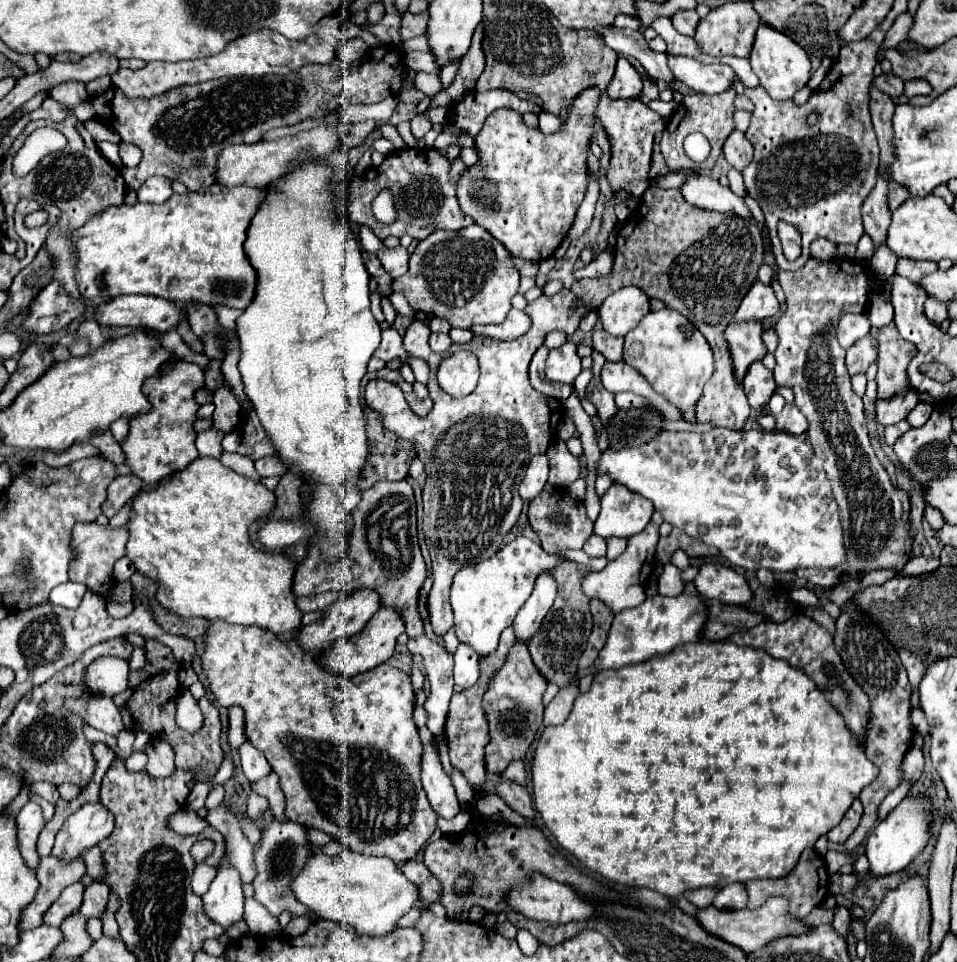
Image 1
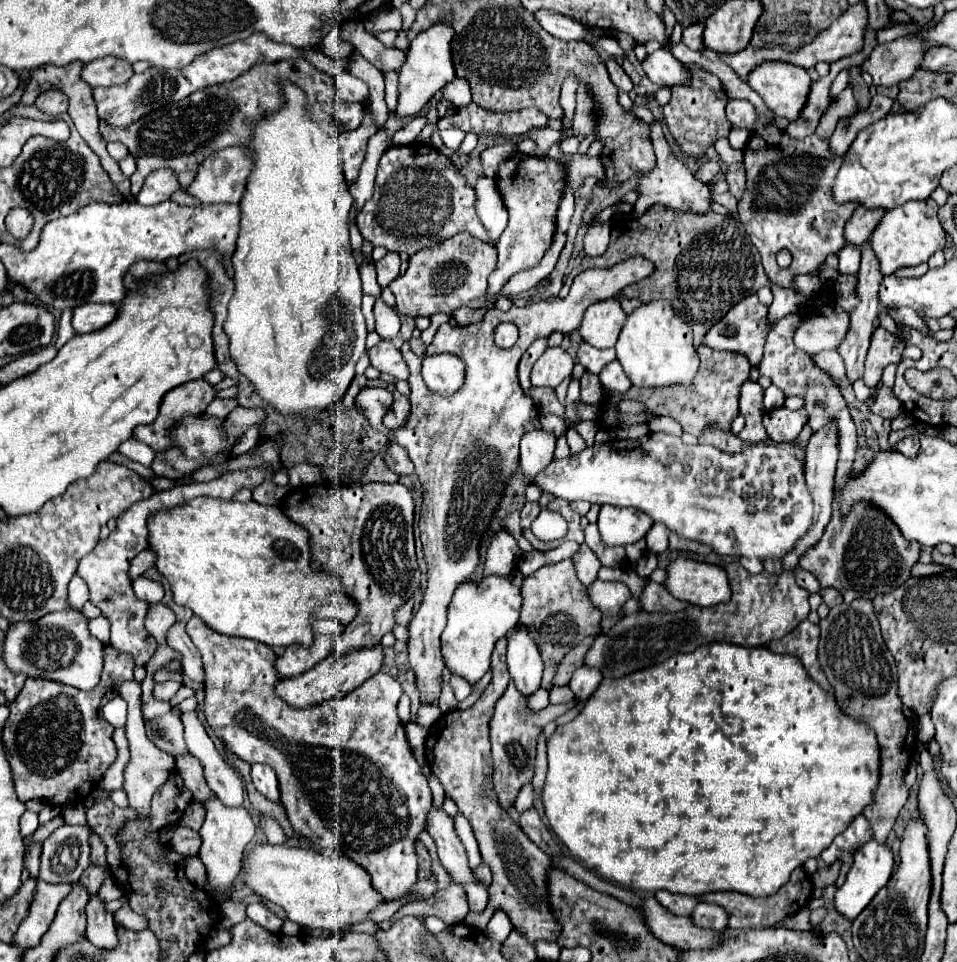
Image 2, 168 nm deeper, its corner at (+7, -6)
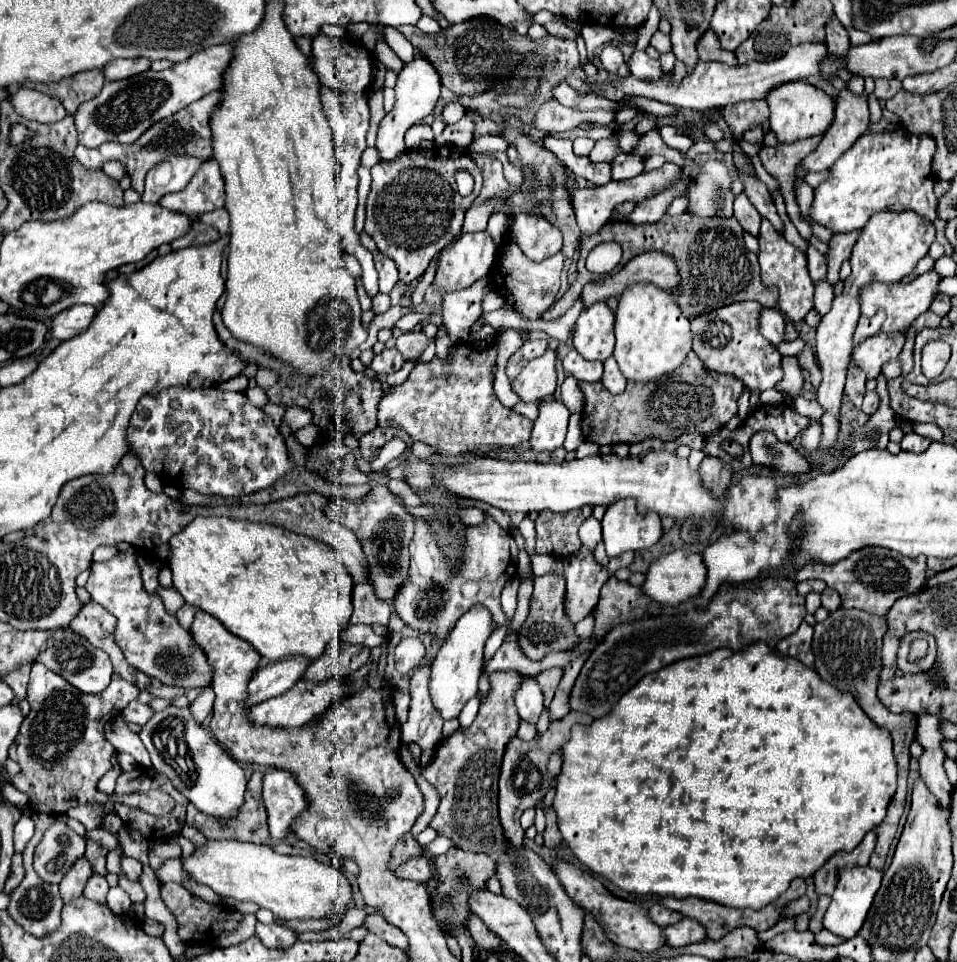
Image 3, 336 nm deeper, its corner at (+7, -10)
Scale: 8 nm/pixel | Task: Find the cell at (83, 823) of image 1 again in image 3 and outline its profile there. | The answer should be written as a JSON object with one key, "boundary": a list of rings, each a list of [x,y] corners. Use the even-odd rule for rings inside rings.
{"boundary":[[[55,820],[35,848],[33,868],[47,884],[59,884],[83,854],[85,838]]]}

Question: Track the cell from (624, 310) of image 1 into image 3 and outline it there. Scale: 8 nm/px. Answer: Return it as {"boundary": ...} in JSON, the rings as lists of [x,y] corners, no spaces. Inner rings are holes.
{"boundary":[[[597,302],[585,308],[575,322],[573,346],[587,360],[607,360],[615,346],[615,312],[605,304]]]}

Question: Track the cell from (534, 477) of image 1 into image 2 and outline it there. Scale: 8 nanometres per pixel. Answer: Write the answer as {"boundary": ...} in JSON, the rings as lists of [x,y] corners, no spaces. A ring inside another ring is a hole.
{"boundary":[[[531,430],[521,438],[521,478],[525,484],[551,462],[555,450],[555,434],[547,430]]]}

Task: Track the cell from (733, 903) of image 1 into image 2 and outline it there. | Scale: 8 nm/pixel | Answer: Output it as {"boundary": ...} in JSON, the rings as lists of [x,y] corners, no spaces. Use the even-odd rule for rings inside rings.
{"boundary":[[[699,902],[695,906],[695,912],[691,914],[691,920],[695,922],[697,928],[711,928],[711,930],[725,930],[727,926],[727,912],[715,904]]]}

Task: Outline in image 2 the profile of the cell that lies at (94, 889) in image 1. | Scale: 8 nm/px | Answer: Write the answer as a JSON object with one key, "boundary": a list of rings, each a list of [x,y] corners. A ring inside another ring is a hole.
{"boundary":[[[91,864],[87,868],[87,872],[83,872],[81,876],[81,884],[87,886],[89,894],[97,894],[99,892],[99,886],[103,884],[103,880],[109,876],[109,870],[107,868],[101,868],[101,866],[95,866]]]}

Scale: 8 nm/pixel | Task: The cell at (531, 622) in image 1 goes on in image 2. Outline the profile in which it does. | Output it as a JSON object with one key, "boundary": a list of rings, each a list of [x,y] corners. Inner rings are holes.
{"boundary":[[[519,624],[517,632],[509,640],[507,646],[507,666],[511,680],[515,682],[515,688],[523,696],[531,696],[541,686],[541,674],[543,674],[543,662],[539,656],[539,650],[535,642],[529,638],[527,628]]]}

